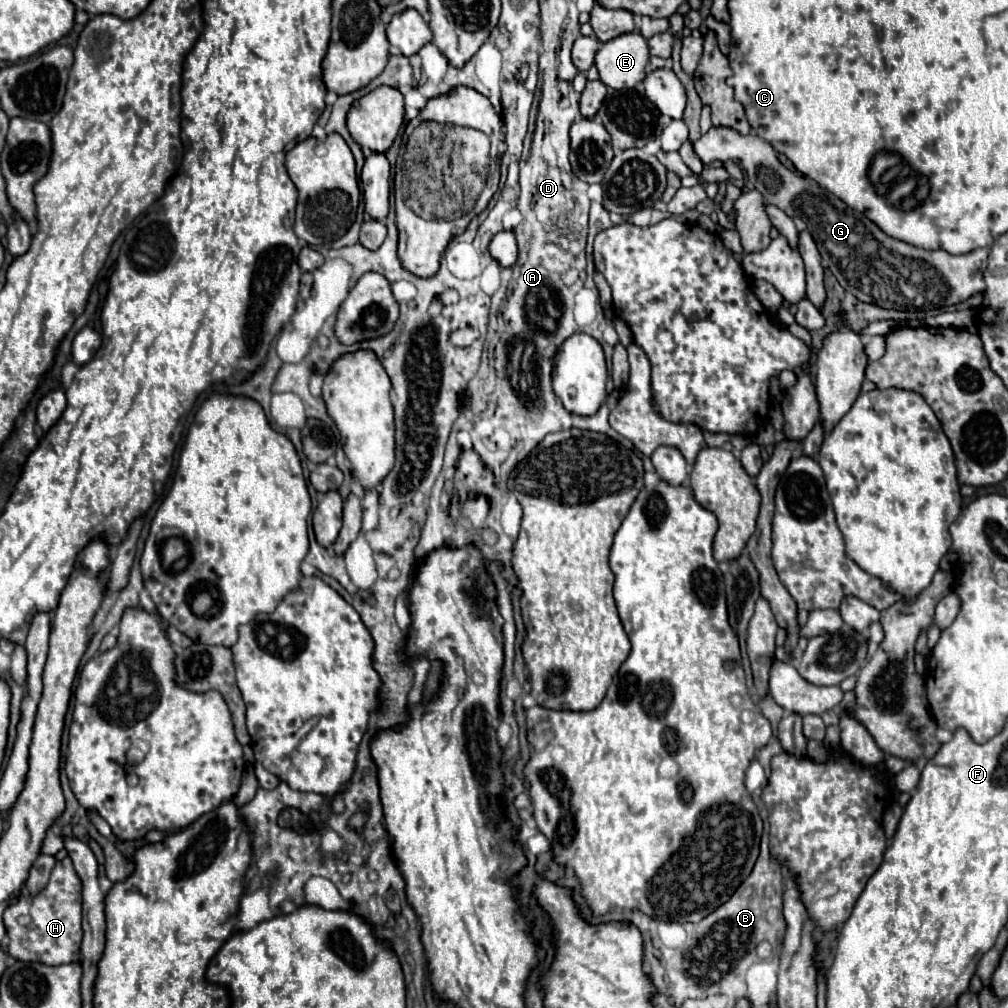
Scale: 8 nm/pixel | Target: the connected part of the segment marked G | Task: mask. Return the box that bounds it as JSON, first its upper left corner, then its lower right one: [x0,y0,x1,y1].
[694,127,988,311]

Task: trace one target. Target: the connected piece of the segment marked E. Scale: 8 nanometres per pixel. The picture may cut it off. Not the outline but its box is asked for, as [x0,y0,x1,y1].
[596,33,648,89]

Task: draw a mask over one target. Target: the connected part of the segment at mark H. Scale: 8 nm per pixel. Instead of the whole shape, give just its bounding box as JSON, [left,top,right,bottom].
[4,857,82,965]

